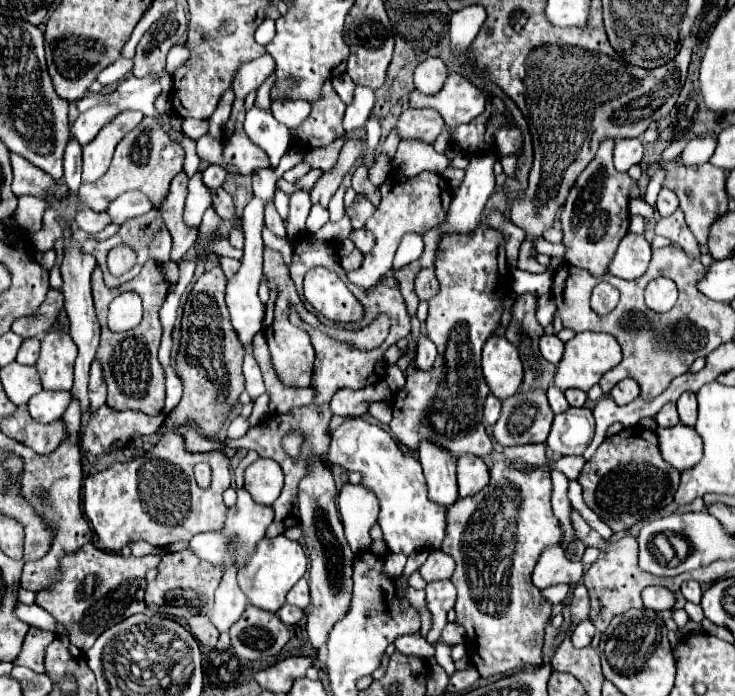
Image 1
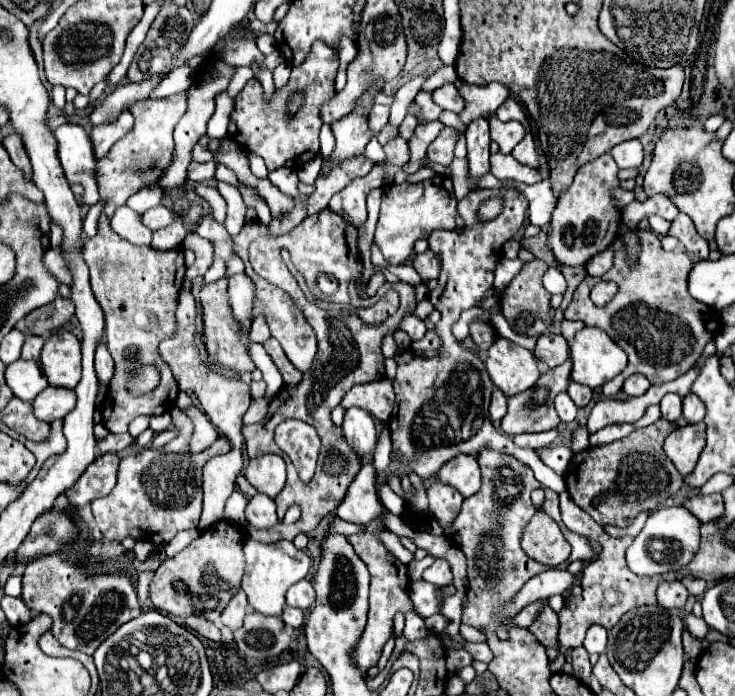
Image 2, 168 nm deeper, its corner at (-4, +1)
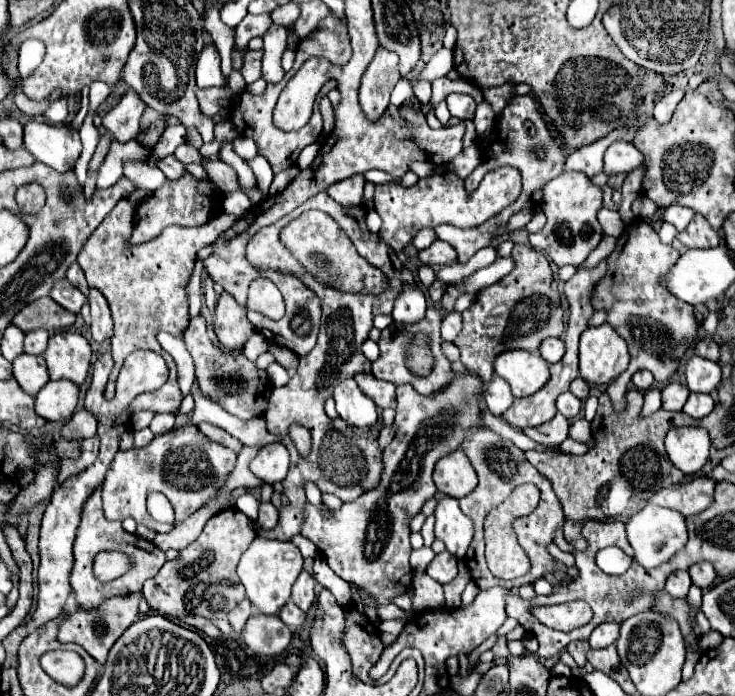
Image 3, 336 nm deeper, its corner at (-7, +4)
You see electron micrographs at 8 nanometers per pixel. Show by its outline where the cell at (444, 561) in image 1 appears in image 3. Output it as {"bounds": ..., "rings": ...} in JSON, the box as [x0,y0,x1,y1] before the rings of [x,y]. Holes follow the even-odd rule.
{"bounds":[426,551,458,585],"rings":[[[448,551],[438,553],[434,561],[428,565],[426,573],[442,585],[450,583],[458,575],[458,559],[454,559],[454,555],[450,555]]]}

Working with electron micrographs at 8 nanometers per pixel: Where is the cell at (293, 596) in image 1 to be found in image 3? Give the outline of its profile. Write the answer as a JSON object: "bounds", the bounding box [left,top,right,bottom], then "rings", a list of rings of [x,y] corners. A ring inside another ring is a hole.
{"bounds":[292,571,314,611],"rings":[[[302,571],[298,575],[298,581],[292,587],[292,601],[302,609],[308,611],[314,603],[314,577],[308,571]]]}

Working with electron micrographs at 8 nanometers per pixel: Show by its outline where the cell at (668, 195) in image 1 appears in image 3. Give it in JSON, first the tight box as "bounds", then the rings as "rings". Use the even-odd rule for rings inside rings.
{"bounds":[664,205,696,231],"rings":[[[674,205],[674,207],[666,207],[664,209],[664,221],[672,223],[678,231],[684,231],[686,225],[692,221],[692,217],[696,215],[696,211],[692,209],[686,209],[686,207],[680,207],[680,205]]]}

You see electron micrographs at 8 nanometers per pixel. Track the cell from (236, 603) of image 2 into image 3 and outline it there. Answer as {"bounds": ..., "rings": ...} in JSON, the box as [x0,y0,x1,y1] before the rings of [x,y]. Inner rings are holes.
{"bounds":[228,599,254,631],"rings":[[[244,599],[242,603],[238,603],[230,613],[228,613],[228,619],[230,619],[230,625],[234,627],[234,631],[242,631],[248,617],[254,613],[254,607],[248,599]]]}

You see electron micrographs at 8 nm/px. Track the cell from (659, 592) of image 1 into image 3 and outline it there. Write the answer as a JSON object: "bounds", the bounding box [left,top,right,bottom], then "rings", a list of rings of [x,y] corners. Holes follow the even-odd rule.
{"bounds":[666,571,692,597],"rings":[[[674,571],[666,579],[666,591],[670,591],[670,595],[676,595],[676,597],[686,597],[690,585],[692,581],[690,581],[688,571]]]}

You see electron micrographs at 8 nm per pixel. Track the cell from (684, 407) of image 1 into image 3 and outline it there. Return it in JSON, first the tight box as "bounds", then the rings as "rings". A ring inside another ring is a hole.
{"bounds":[684,393,714,419],"rings":[[[690,393],[686,405],[684,405],[684,413],[694,417],[694,419],[702,419],[706,417],[714,407],[714,401],[710,395],[704,395],[704,393]]]}

